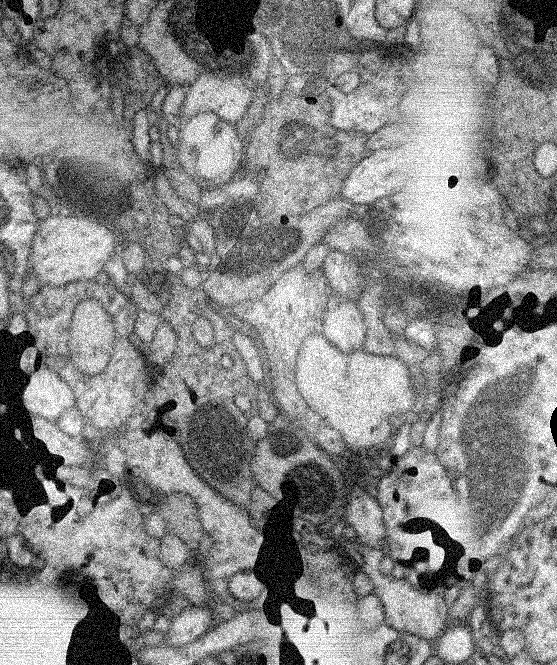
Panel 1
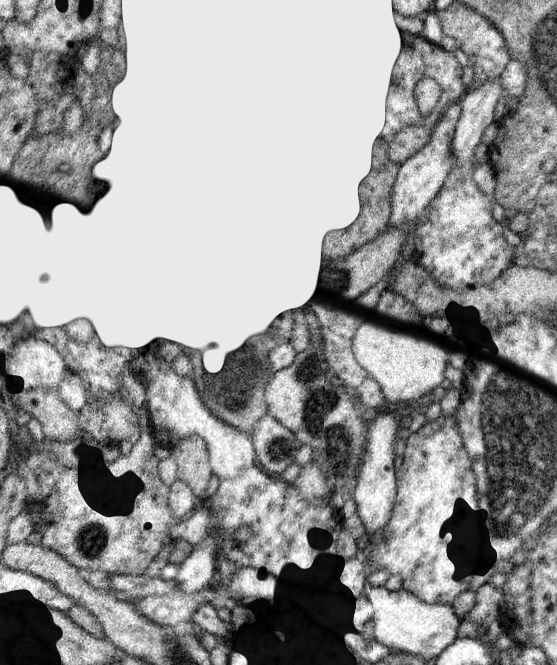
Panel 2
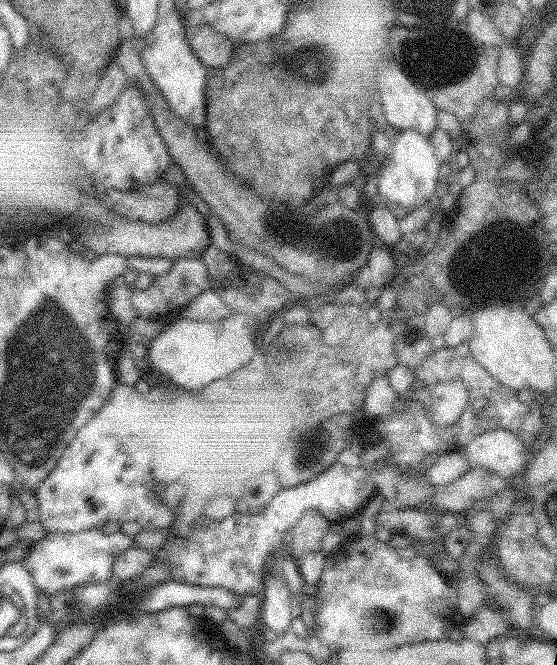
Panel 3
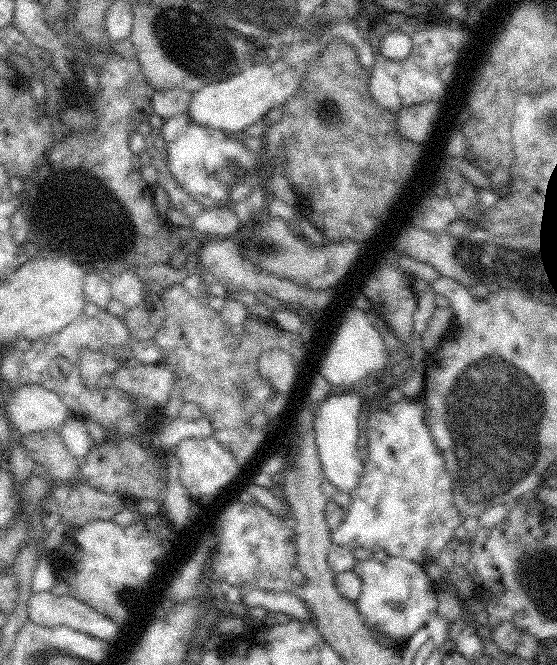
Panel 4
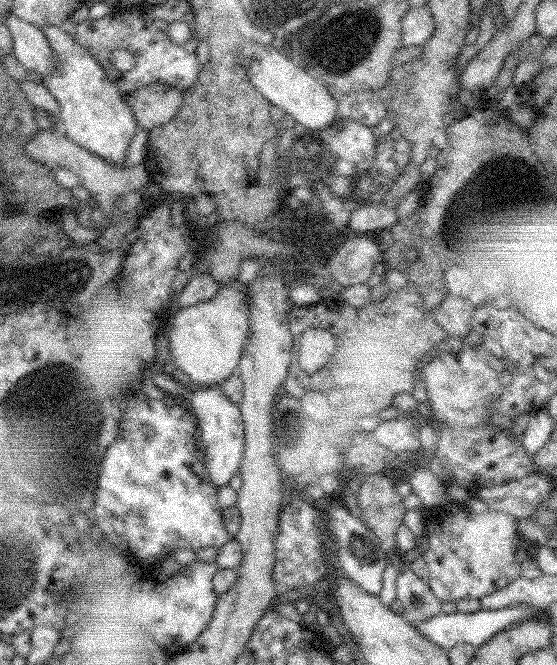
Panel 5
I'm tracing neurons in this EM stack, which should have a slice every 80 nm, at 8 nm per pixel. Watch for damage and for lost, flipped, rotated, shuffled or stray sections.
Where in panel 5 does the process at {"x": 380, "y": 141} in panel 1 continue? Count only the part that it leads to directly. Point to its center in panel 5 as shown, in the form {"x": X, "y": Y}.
{"x": 158, "y": 106}

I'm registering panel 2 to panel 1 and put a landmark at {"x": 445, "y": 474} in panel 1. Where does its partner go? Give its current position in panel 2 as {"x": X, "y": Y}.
{"x": 469, "y": 465}

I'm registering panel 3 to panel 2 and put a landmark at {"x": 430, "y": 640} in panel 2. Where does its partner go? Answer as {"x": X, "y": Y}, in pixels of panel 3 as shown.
{"x": 45, "y": 567}

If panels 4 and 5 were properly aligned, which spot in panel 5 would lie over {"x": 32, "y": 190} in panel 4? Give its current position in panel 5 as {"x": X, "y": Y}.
{"x": 545, "y": 183}

